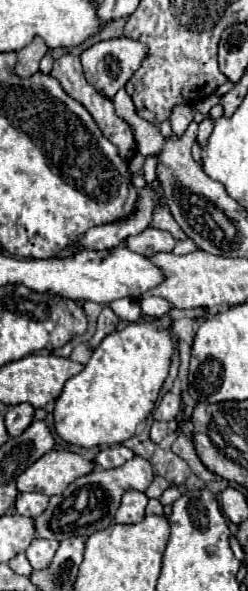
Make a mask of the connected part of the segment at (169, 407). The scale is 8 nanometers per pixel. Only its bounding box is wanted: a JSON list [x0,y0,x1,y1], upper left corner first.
[153,392,181,422]

